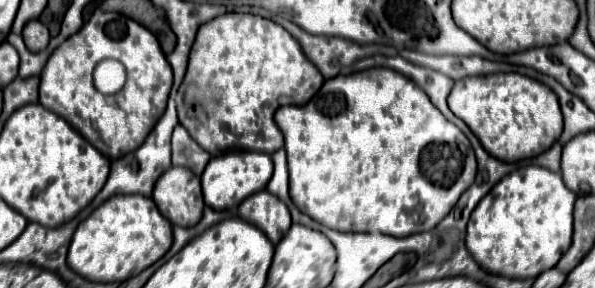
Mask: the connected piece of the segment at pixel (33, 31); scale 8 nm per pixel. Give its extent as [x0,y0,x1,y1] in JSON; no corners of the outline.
[22,20,48,52]

